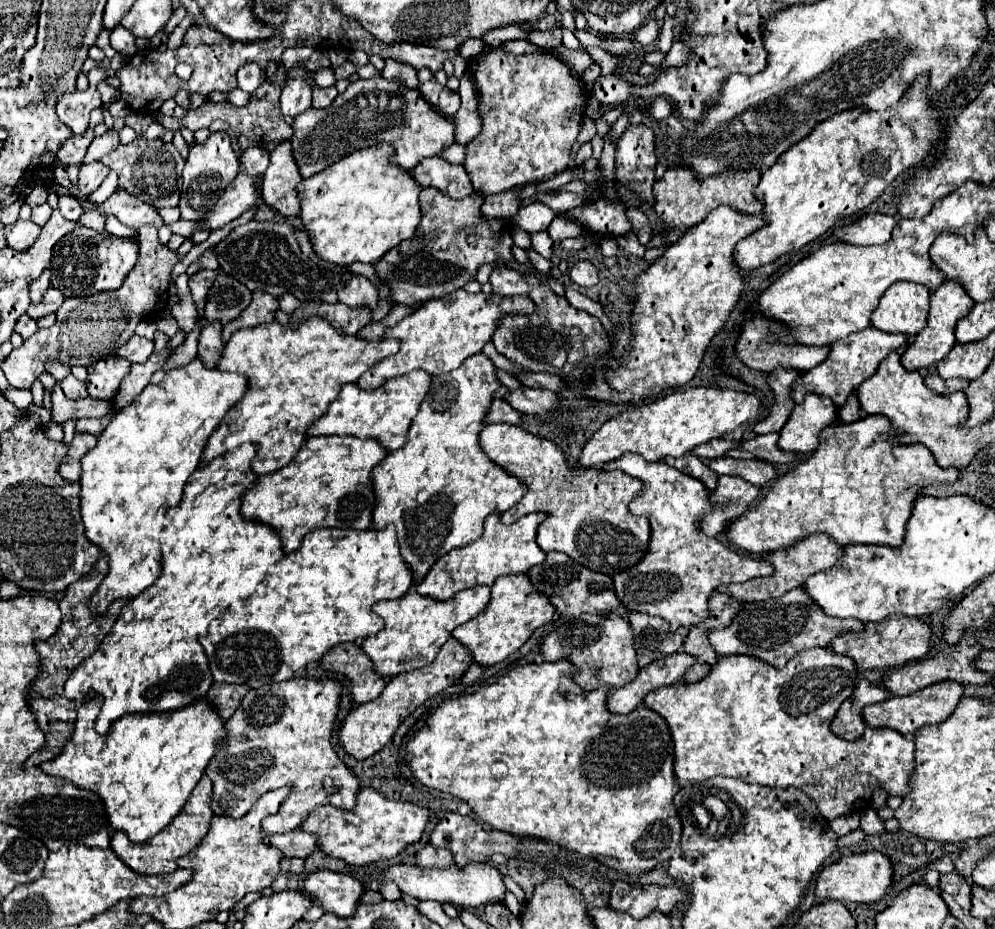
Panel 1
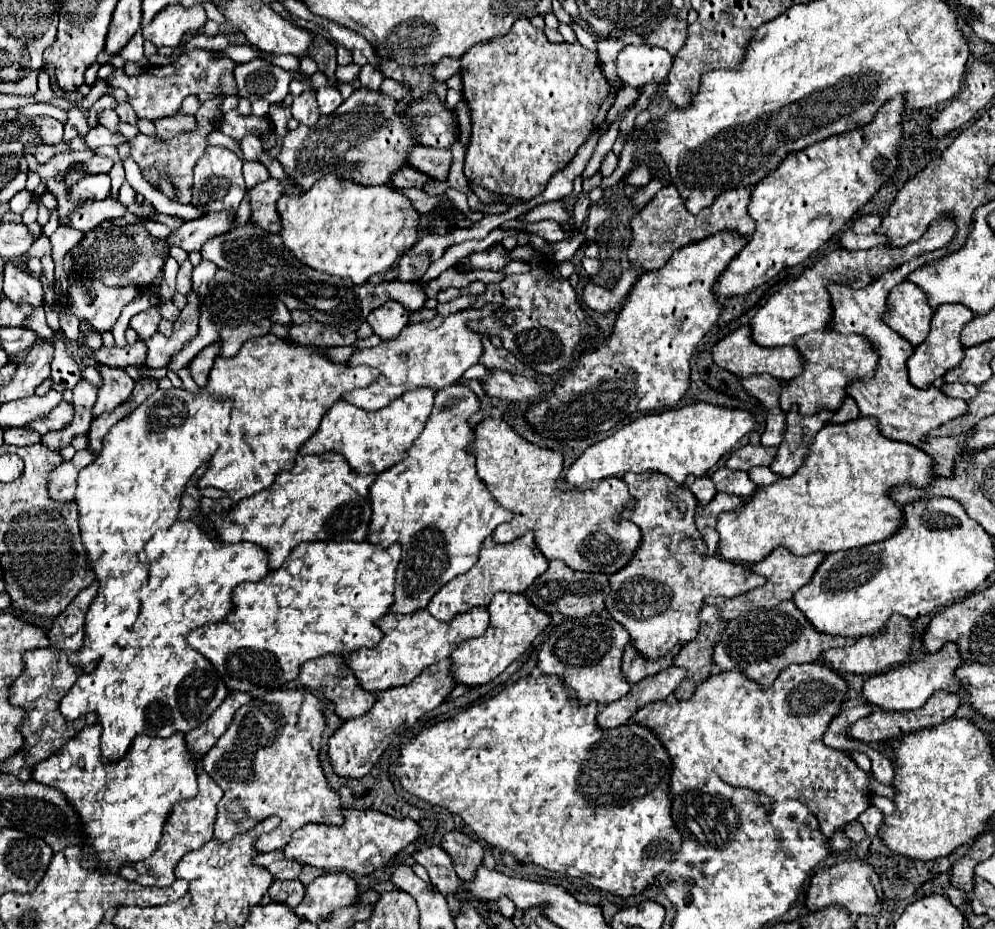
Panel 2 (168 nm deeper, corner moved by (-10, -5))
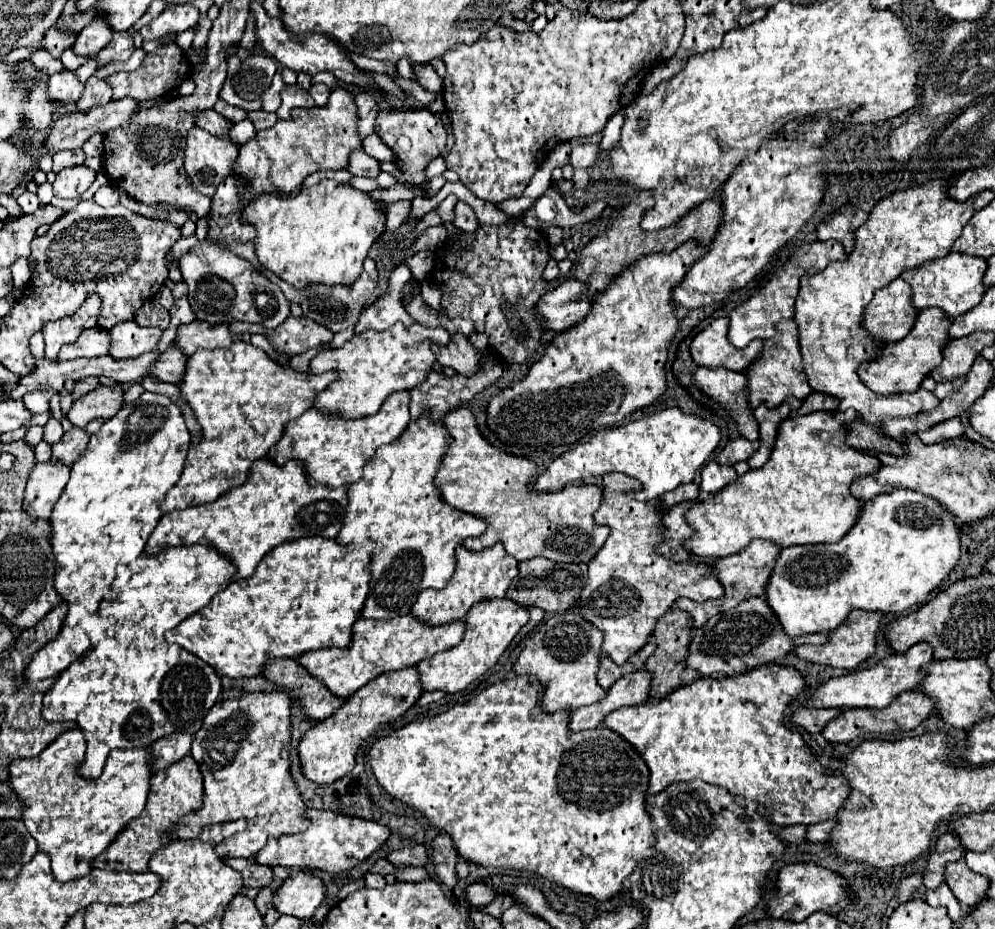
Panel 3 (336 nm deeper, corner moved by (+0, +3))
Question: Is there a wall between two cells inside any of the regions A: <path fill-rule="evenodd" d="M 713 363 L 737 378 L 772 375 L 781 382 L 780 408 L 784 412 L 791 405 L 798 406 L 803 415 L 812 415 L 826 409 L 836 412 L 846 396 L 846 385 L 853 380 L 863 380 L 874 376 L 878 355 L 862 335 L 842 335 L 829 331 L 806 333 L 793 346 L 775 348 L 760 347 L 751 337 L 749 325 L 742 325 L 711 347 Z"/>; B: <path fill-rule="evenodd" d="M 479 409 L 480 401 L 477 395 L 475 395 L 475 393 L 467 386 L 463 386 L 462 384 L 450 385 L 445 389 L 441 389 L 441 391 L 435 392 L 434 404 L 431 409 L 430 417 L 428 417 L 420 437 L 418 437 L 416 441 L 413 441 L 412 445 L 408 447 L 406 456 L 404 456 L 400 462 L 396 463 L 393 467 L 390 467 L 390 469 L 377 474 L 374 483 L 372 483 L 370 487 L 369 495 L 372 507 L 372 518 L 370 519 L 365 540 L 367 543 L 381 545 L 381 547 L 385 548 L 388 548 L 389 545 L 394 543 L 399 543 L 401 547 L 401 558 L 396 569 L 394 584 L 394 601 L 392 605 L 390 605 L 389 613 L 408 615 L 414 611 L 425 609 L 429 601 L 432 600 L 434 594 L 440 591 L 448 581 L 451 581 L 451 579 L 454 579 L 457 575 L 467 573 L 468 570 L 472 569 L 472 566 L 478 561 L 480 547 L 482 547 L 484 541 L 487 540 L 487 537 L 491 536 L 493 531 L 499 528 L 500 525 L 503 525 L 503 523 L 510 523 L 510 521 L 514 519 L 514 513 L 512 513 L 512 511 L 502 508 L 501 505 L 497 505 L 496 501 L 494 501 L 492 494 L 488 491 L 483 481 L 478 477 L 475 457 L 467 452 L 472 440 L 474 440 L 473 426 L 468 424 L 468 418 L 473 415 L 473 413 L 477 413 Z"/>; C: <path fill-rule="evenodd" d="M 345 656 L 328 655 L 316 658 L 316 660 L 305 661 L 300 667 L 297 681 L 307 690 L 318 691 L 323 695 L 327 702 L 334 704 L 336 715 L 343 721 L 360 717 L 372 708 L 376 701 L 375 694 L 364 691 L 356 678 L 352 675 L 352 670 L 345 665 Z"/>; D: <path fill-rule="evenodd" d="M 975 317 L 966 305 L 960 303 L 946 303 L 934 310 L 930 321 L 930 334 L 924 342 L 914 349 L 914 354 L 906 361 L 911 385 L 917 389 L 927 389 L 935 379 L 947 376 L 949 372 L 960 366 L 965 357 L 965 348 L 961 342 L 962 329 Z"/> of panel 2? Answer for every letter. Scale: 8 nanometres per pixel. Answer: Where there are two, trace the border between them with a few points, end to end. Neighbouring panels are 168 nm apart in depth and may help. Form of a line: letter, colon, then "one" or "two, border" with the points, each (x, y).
A: two, border (792, 347), (799, 354), (802, 370), (792, 378), (781, 382)
B: one
C: one
D: one

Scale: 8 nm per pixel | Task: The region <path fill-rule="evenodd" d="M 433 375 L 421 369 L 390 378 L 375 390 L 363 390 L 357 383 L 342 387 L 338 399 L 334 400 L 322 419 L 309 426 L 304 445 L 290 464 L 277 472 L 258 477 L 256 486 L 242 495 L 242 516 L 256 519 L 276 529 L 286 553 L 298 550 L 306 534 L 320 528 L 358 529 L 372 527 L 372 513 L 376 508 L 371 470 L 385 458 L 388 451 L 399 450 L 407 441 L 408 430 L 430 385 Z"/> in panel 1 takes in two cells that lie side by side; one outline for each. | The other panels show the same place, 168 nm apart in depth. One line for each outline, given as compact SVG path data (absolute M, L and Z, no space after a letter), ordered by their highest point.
M416 369L402 376L390 378L375 390L363 390L357 383L346 384L342 387L338 399L330 404L326 415L309 426L307 436L352 435L359 439L378 439L387 451L399 450L407 441L408 430L432 385L432 378L433 375L428 372Z
M307 436L290 464L259 476L256 486L242 495L242 516L274 527L286 553L298 550L304 536L314 529L368 529L377 502L371 470L386 454L378 439Z

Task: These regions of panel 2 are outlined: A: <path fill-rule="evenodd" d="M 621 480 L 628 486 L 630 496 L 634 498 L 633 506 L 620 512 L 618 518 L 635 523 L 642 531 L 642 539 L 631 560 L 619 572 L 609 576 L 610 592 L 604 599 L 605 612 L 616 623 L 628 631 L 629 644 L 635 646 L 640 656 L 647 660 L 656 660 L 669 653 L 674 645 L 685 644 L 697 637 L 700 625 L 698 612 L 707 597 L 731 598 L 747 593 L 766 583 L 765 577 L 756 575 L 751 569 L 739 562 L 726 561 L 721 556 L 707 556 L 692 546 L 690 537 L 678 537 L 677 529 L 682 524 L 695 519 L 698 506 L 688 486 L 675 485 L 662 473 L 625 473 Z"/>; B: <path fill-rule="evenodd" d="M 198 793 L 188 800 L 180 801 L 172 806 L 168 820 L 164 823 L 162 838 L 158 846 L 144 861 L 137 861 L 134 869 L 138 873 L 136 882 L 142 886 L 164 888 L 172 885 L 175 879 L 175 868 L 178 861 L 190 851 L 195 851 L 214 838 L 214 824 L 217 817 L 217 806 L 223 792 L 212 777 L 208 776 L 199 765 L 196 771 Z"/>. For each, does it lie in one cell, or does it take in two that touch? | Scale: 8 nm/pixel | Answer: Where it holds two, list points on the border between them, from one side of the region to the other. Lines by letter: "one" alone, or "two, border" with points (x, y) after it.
A: one
B: one

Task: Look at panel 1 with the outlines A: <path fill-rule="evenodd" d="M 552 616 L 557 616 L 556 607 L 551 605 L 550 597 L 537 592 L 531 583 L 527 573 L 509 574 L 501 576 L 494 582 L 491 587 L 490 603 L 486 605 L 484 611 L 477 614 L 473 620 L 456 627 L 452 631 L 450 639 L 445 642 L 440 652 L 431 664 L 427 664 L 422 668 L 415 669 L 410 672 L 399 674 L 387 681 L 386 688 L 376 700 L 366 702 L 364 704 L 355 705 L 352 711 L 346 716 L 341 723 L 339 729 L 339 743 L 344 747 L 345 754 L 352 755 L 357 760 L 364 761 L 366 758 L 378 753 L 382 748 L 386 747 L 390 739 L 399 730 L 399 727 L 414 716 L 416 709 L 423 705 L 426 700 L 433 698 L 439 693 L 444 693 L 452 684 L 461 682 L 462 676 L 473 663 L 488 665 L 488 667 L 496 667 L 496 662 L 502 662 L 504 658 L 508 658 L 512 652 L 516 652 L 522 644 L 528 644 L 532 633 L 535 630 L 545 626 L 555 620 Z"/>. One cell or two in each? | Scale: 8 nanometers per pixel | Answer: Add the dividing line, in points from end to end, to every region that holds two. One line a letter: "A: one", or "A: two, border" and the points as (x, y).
A: two, border (451, 637), (459, 639), (466, 646), (473, 662)

